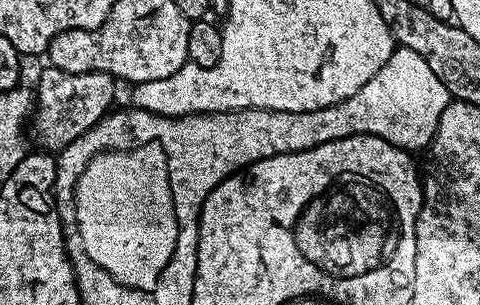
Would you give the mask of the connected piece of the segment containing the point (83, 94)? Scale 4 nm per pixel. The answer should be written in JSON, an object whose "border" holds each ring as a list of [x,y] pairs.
{"border":[[[52,65],[45,67],[46,71],[38,78],[36,101],[32,111],[32,126],[34,122],[34,138],[41,149],[46,152],[61,152],[72,140],[84,136],[84,132],[91,130],[102,118],[111,113],[114,102],[114,86],[116,79],[104,72],[88,72],[87,74],[73,74],[64,72]]]}

